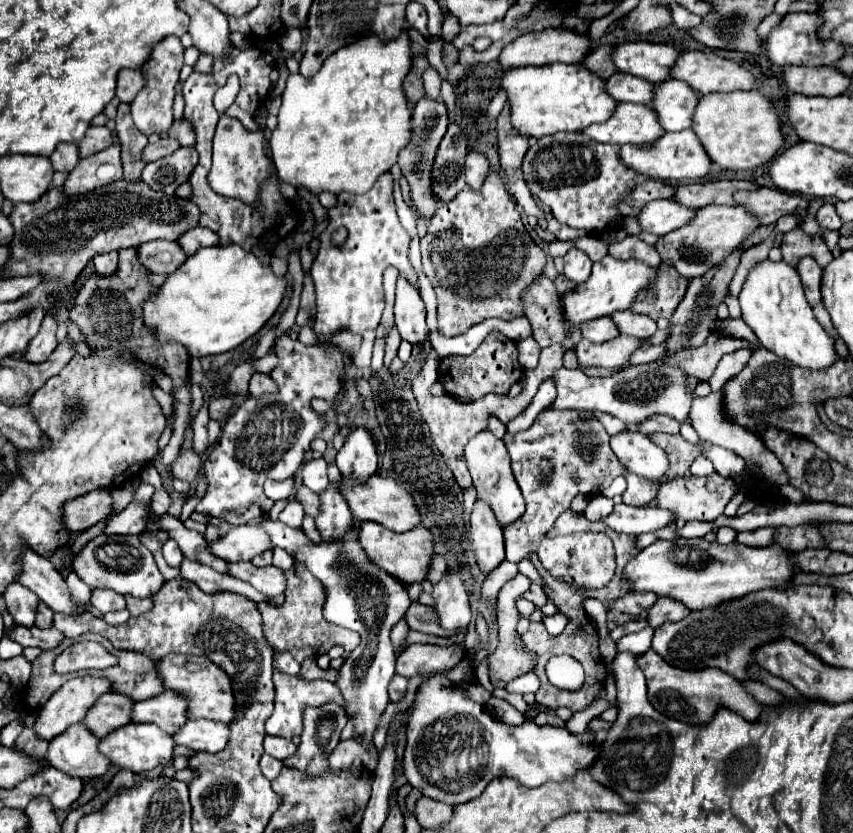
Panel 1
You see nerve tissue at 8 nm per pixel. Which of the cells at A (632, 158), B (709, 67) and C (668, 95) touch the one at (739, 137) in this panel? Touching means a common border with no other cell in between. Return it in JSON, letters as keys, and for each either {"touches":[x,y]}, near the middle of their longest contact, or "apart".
{"A":{"touches":[703,146]},"B":{"touches":[730,91]},"C":{"touches":[694,111]}}

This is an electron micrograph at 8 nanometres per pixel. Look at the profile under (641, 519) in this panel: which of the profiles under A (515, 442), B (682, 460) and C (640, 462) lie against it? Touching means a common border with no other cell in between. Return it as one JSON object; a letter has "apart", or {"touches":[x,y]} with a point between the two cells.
{"A":{"touches":[634,506]},"B":"apart","C":"apart"}

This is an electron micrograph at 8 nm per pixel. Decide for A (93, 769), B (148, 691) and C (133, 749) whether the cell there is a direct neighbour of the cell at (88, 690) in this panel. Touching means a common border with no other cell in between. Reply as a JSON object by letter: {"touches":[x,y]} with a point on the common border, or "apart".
{"A":{"touches":[65,730]},"B":{"touches":[101,676]},"C":"apart"}

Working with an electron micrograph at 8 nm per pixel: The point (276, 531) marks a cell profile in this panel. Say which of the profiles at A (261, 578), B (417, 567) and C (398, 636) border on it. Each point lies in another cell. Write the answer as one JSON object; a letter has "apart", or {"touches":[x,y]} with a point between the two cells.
{"A":"apart","B":{"touches":[375,562]},"C":{"touches":[390,635]}}

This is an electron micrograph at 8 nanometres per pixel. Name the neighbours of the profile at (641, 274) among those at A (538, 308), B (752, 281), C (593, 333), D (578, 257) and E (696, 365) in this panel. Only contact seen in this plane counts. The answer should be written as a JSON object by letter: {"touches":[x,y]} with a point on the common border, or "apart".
{"A":{"touches":[563,312]},"B":"apart","C":{"touches":[594,319]},"D":{"touches":[588,277]},"E":"apart"}

